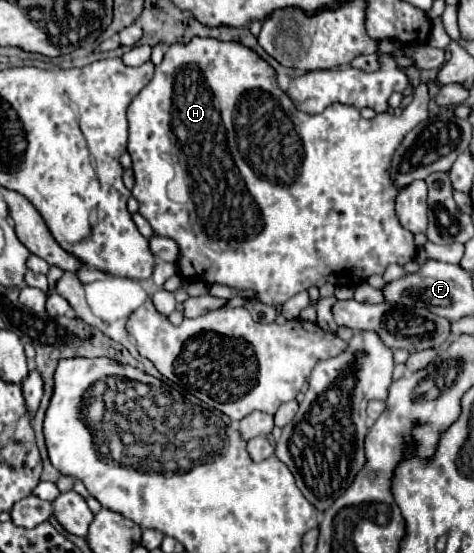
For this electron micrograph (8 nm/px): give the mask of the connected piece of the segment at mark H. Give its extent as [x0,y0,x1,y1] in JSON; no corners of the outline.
[127,37,427,309]

